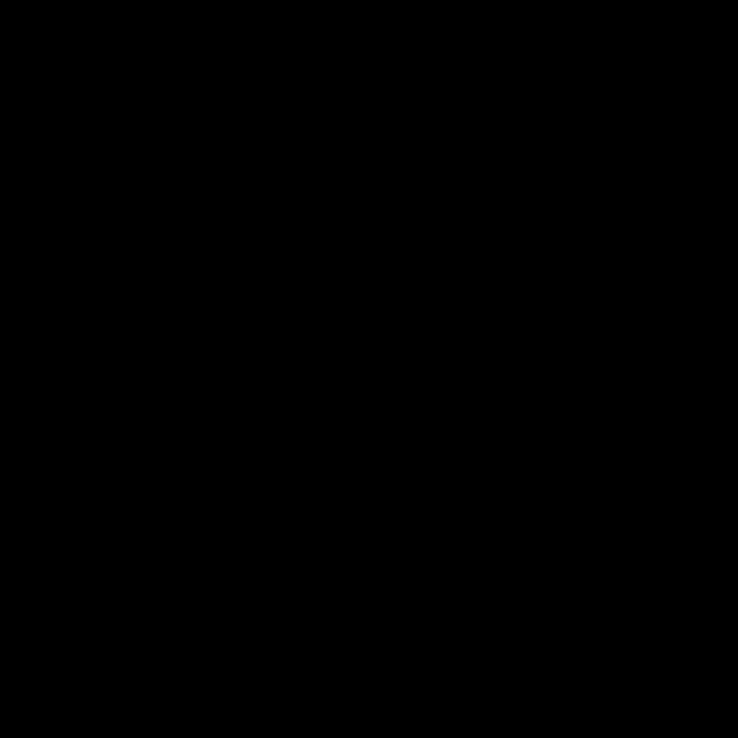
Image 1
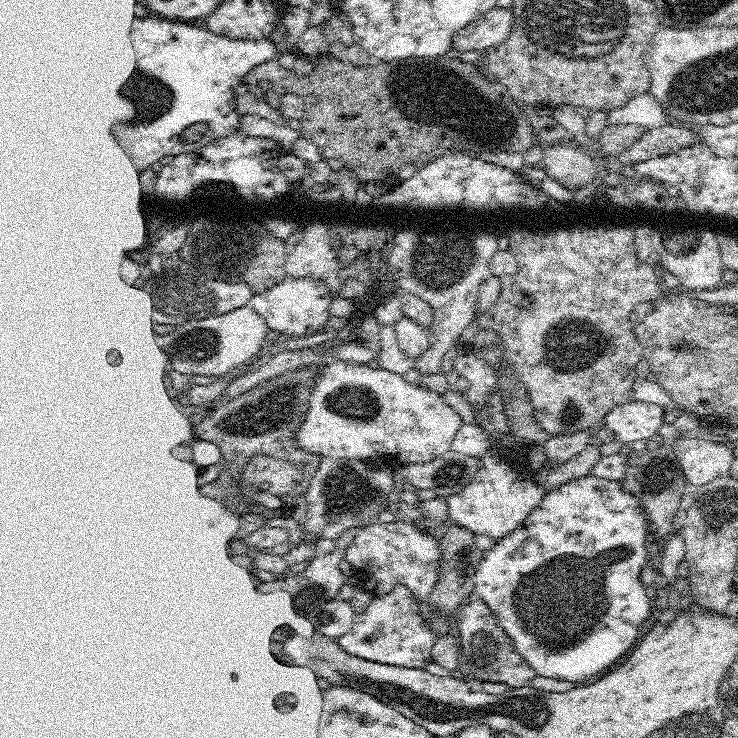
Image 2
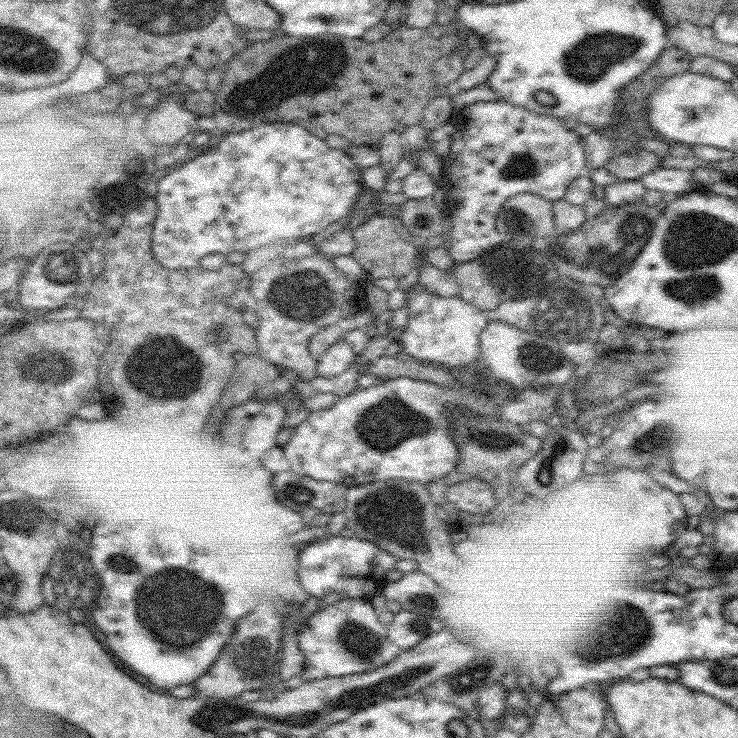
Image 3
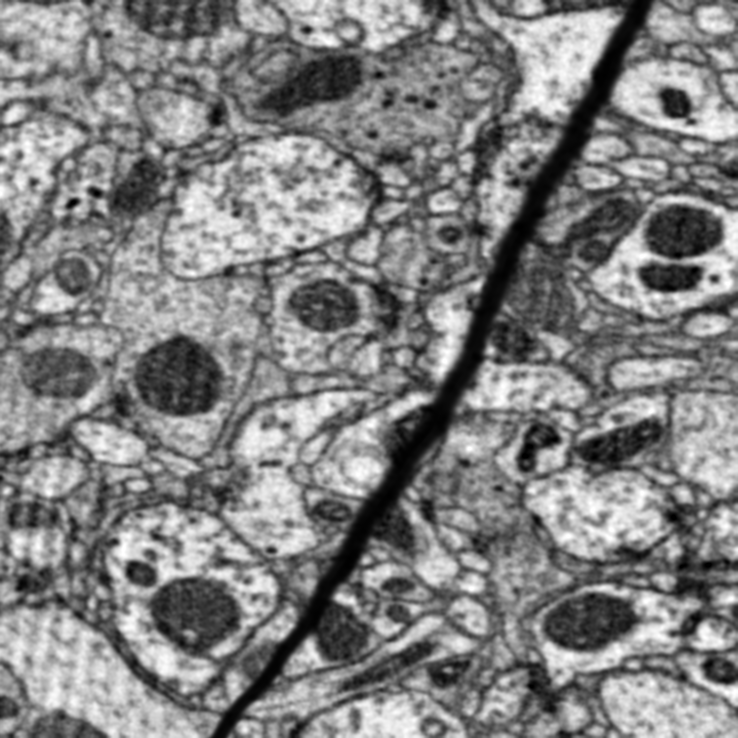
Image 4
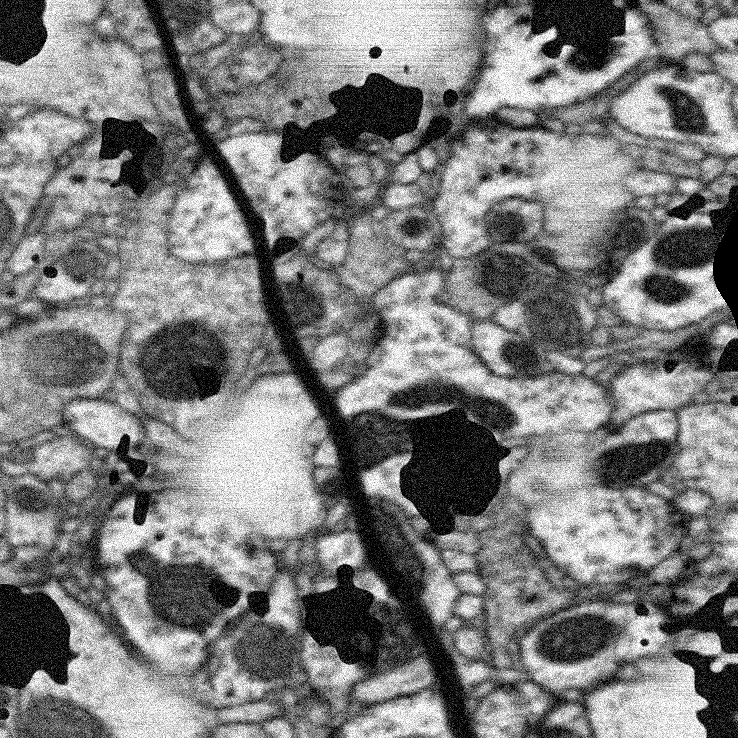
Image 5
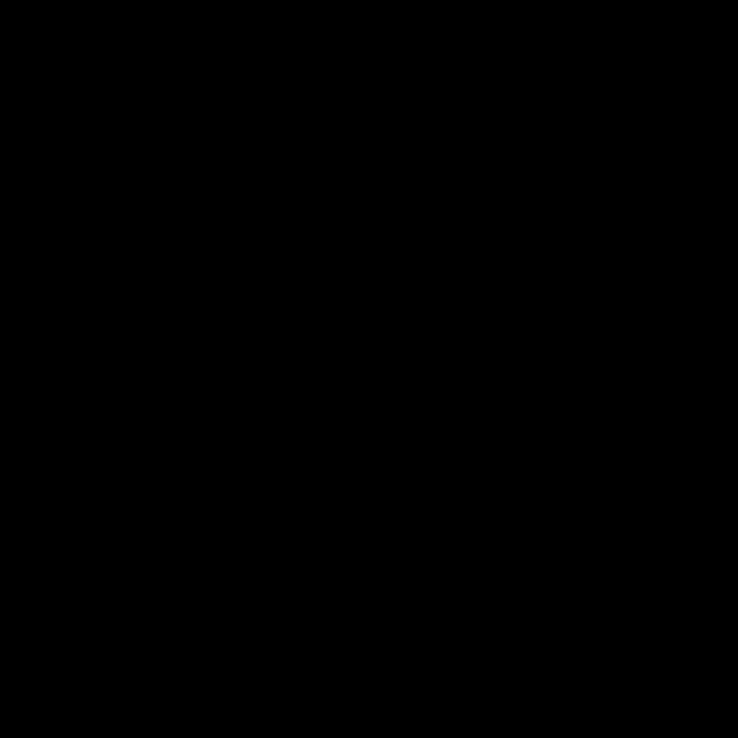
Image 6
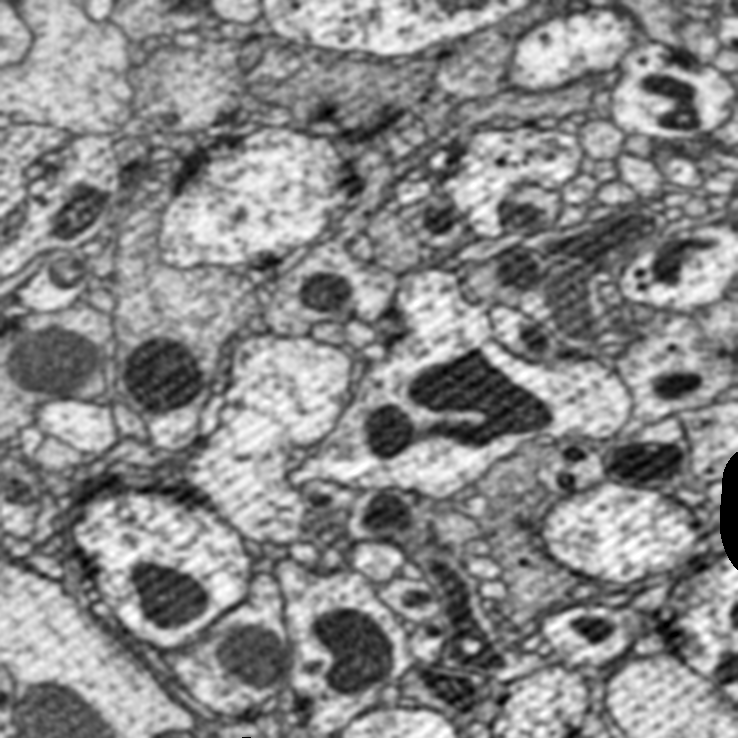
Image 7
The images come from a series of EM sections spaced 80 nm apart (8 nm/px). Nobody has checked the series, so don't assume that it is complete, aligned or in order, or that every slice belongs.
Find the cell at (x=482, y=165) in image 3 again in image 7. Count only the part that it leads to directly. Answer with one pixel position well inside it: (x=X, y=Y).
(x=496, y=163)

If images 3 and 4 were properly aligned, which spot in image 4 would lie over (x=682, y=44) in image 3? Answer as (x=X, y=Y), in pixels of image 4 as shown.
(x=661, y=32)

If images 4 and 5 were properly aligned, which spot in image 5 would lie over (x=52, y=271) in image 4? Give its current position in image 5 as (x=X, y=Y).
(x=58, y=259)

